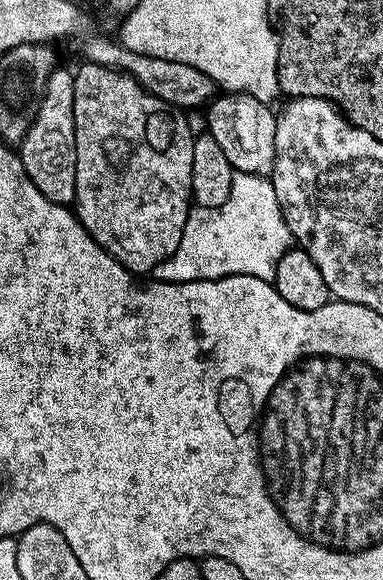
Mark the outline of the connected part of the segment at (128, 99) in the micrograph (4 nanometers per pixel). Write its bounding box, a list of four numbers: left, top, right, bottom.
[73,63,195,274]

